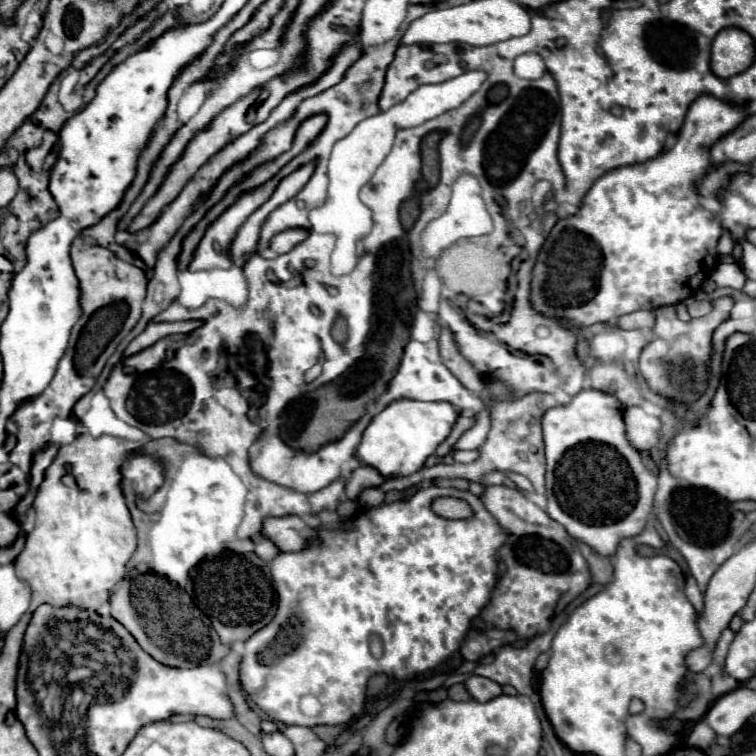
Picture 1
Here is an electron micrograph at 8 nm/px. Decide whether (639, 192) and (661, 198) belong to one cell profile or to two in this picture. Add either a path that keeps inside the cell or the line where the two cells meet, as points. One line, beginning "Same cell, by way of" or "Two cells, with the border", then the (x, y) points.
Same cell, by way of (659, 207)

